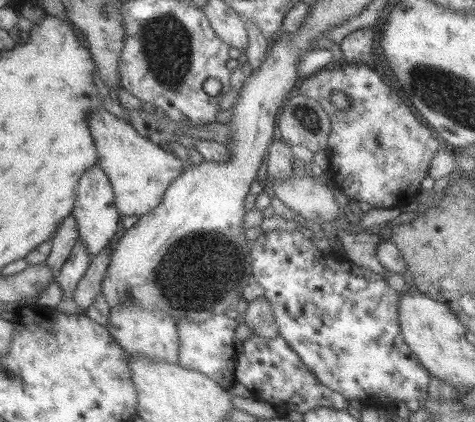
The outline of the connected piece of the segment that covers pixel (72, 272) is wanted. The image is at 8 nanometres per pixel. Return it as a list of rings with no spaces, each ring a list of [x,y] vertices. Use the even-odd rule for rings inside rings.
[[[79,237],[70,259],[63,266],[61,272],[57,274],[57,281],[63,291],[63,299],[72,299],[74,297],[74,292],[85,273],[87,273],[92,258],[87,244],[83,242],[83,238]]]

